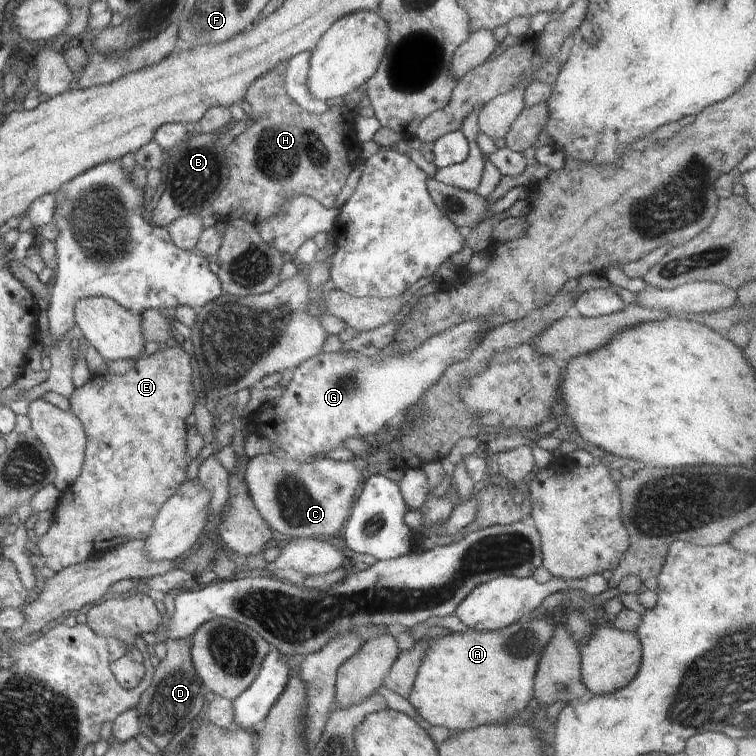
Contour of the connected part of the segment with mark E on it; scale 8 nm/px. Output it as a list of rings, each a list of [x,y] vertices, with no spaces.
[[[173,344],[161,347],[158,352],[150,356],[142,356],[134,367],[123,375],[116,375],[109,371],[102,376],[92,375],[86,384],[74,389],[74,392],[69,397],[70,411],[78,418],[86,434],[85,460],[80,476],[74,480],[74,484],[64,491],[58,499],[58,505],[53,509],[54,514],[51,516],[50,528],[39,538],[40,541],[37,545],[32,548],[41,564],[58,573],[67,567],[88,561],[95,555],[104,554],[112,547],[129,541],[146,540],[148,538],[155,522],[156,514],[162,508],[162,504],[176,494],[178,488],[187,481],[186,468],[191,459],[186,454],[188,429],[186,418],[192,413],[194,406],[198,402],[197,399],[200,398],[194,391],[196,384],[194,385],[193,377],[196,376],[194,359],[182,347]]]

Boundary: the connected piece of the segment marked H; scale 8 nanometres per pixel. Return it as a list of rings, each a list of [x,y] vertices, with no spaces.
[[[284,61],[250,84],[243,103],[248,112],[248,120],[230,129],[233,135],[230,144],[226,146],[228,183],[220,192],[216,206],[212,207],[216,212],[220,212],[221,216],[226,216],[226,220],[242,218],[257,227],[268,218],[282,216],[284,204],[296,196],[306,196],[318,204],[324,204],[326,208],[332,208],[334,198],[338,197],[338,192],[340,193],[346,183],[348,172],[354,169],[360,150],[353,136],[354,115],[341,103],[329,107],[323,114],[310,113],[301,108],[287,96],[286,70],[287,62]]]

